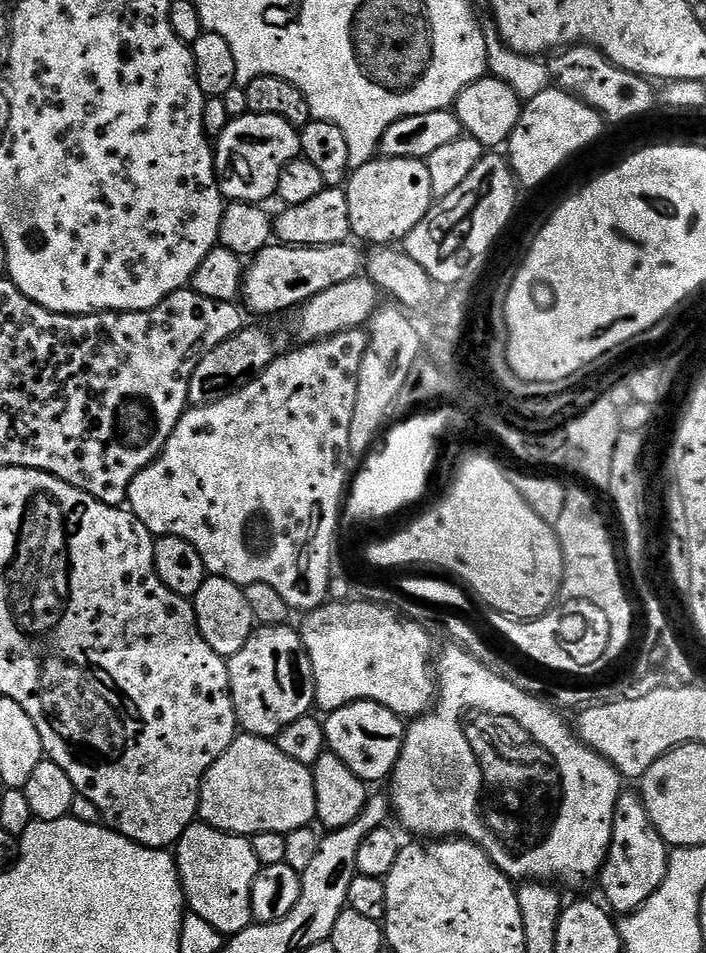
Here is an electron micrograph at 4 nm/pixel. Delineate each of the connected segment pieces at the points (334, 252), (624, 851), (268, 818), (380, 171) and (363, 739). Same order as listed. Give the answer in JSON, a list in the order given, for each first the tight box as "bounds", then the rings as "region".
[{"bounds":[242,242,366,316],"region":[[[273,242],[251,257],[242,277],[242,304],[249,313],[272,316],[305,304],[310,298],[338,286],[338,282],[350,282],[366,268],[366,256],[352,242],[321,244],[319,246],[293,246]]]},{"bounds":[598,791,669,914],"region":[[[635,791],[621,794],[614,810],[608,853],[598,873],[598,885],[607,907],[619,914],[638,911],[646,898],[662,886],[662,878],[666,878],[668,869],[669,851],[669,845],[658,834],[654,822],[650,822],[650,814],[646,814],[646,806],[639,795]]]},{"bounds":[199,735,316,836],"region":[[[237,735],[235,742],[206,770],[200,787],[199,819],[235,836],[257,836],[260,832],[289,833],[307,828],[316,820],[316,795],[311,768],[286,758],[275,739]]]},{"bounds":[346,158,434,246],"region":[[[374,158],[349,175],[346,191],[352,236],[357,241],[365,240],[368,246],[392,246],[402,242],[434,207],[430,170],[422,160]]]},{"bounds":[322,700,406,782],"region":[[[359,700],[327,713],[322,723],[327,751],[342,758],[342,762],[346,762],[346,766],[350,766],[358,778],[373,782],[372,780],[387,781],[391,777],[404,745],[406,724],[401,716],[386,710],[386,706],[378,702]]]}]

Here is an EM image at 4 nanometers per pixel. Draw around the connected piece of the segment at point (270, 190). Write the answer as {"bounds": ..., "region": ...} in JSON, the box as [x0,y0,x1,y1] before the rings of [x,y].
{"bounds":[214,112,300,205],"region":[[[249,112],[247,116],[238,116],[229,119],[214,140],[214,155],[216,158],[216,179],[220,182],[220,189],[225,201],[237,204],[263,205],[264,200],[273,199],[276,196],[278,178],[282,178],[282,170],[291,160],[300,156],[300,133],[286,118],[274,118],[274,114],[254,114]]]}

